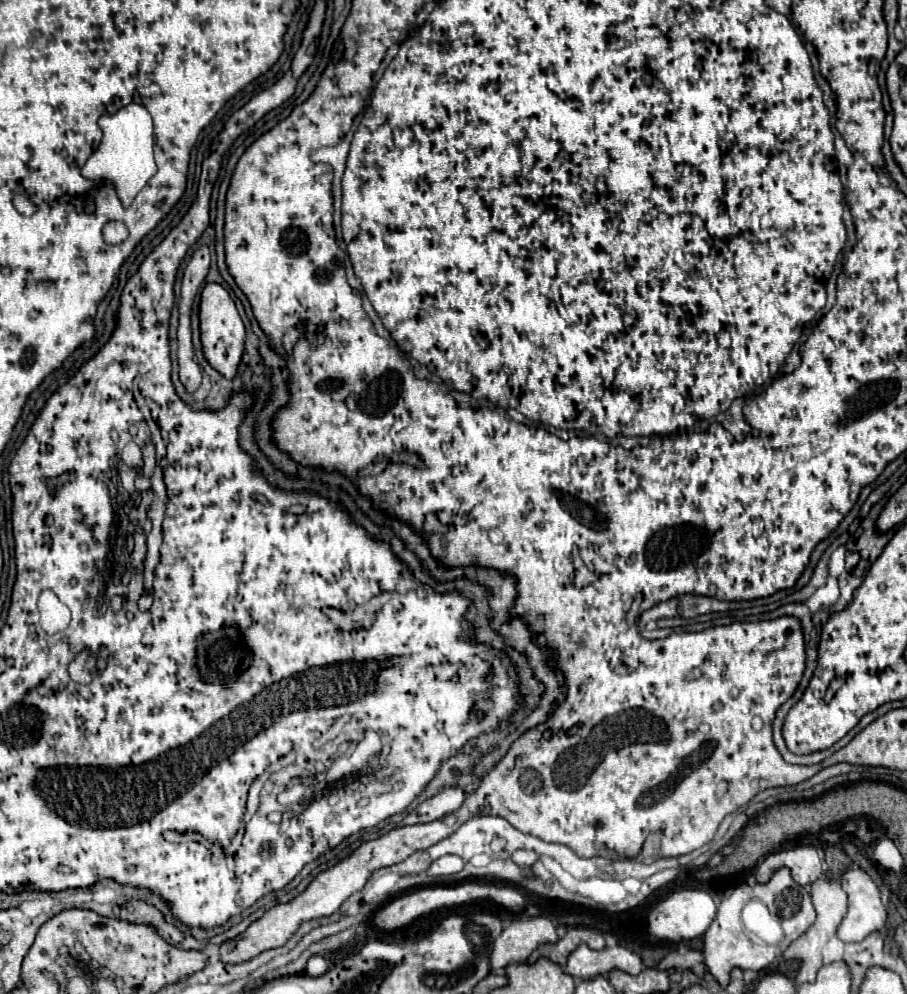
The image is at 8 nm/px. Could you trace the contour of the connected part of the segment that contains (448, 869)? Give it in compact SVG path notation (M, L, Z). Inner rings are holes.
M441 856L439 860L435 860L429 866L427 874L431 874L431 876L441 876L441 874L447 876L447 874L457 874L461 870L463 870L463 860L459 856Z

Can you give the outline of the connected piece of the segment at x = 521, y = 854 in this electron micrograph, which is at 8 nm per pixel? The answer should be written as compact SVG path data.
M519 850L513 854L513 860L521 866L521 868L529 868L539 860L539 854L533 850Z

